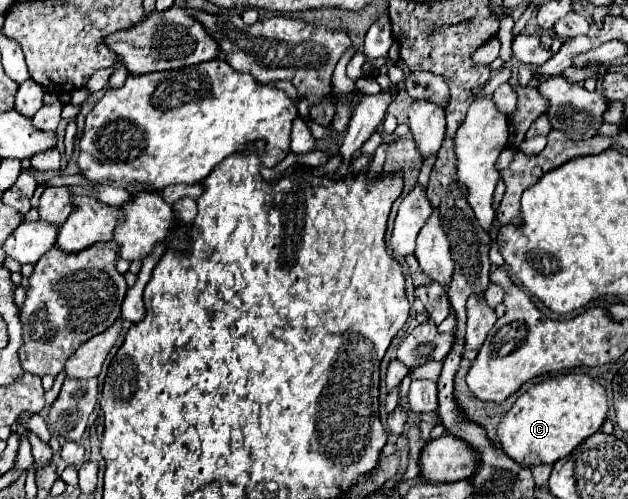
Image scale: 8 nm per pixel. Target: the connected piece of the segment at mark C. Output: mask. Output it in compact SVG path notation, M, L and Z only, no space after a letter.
M581 372L557 374L531 386L517 398L515 406L501 420L497 436L505 454L515 462L527 466L555 464L603 426L607 420L607 410L609 398L597 380Z

